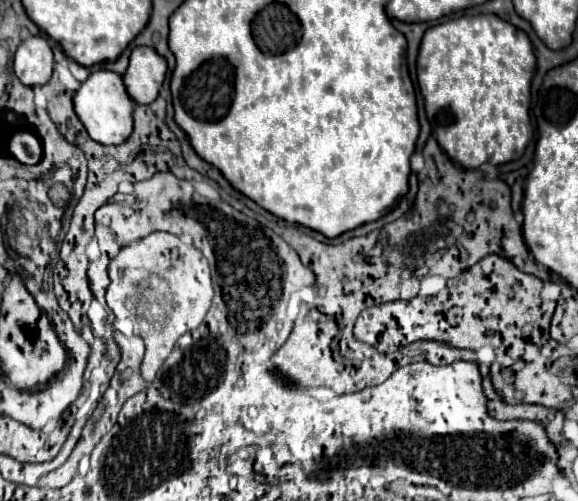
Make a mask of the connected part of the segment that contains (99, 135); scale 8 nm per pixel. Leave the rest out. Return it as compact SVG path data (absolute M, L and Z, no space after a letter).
M99 70L93 72L83 84L81 88L75 92L75 112L79 116L79 120L83 122L85 130L89 132L89 136L99 142L99 144L123 144L129 134L133 132L133 106L135 102L129 98L123 78L111 70Z

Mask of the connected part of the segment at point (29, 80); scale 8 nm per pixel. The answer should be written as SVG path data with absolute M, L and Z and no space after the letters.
M29 36L17 48L13 70L25 86L43 86L51 78L53 64L49 42L41 36Z

